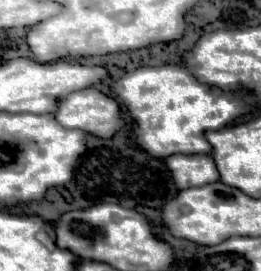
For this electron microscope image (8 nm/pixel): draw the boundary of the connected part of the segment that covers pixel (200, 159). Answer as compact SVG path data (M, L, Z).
M174 154L168 156L166 162L180 190L220 180L218 168L214 166L214 158L210 154Z

